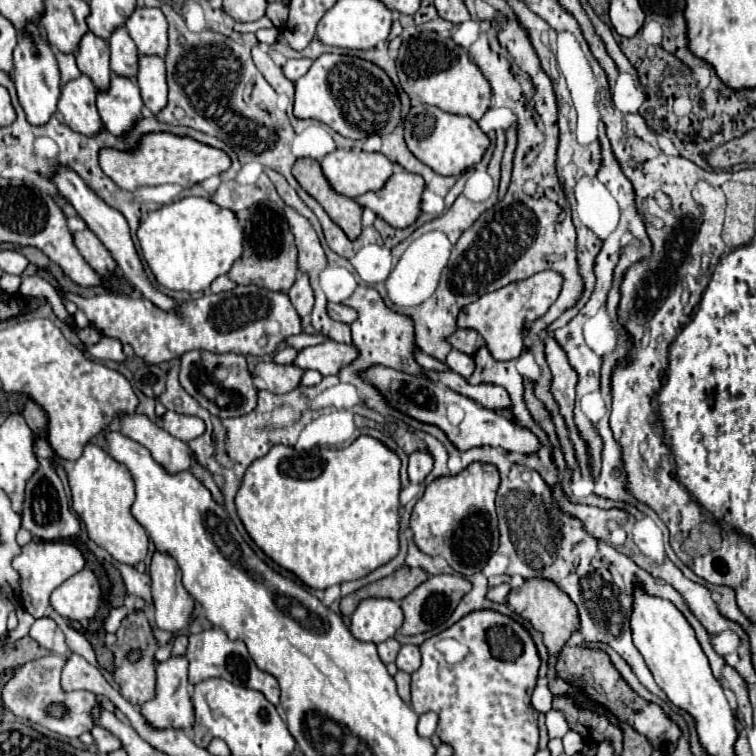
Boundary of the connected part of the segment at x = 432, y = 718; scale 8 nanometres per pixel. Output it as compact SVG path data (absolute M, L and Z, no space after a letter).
M429 711L429 713L423 713L419 715L419 725L417 725L417 733L421 737L431 737L435 733L435 727L437 727L437 713Z

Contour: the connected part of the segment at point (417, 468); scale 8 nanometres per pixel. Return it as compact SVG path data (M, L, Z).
M413 451L409 455L409 479L421 483L433 467L433 455L429 451Z

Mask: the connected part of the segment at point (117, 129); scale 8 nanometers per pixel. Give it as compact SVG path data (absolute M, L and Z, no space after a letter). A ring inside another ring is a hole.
M113 75L109 87L97 91L97 111L113 135L127 131L141 117L141 107L139 87L131 77Z

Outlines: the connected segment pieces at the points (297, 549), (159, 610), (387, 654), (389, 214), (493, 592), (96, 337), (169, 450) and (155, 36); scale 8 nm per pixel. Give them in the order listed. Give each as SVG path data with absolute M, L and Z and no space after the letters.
M369 435L357 437L345 449L319 447L317 453L311 451L309 455L303 457L287 445L273 445L265 457L253 461L245 471L235 505L247 533L265 551L265 555L295 573L305 585L327 589L331 585L361 579L397 557L401 461L395 451Z
M157 551L153 555L149 575L153 579L153 603L155 603L155 625L163 631L177 633L189 625L189 613L193 599L181 583L181 569L171 555Z
M391 637L391 639L383 641L383 643L379 643L377 649L379 649L379 657L381 657L381 661L383 661L383 663L391 663L391 661L395 661L395 657L397 657L397 653L399 653L401 643L399 643L397 639Z
M397 169L393 173L393 179L389 179L389 183L385 183L381 191L361 195L355 201L361 207L375 211L391 227L403 229L413 225L421 215L423 189L425 181L421 179L421 175Z
M501 583L501 585L493 587L493 589L489 589L487 599L491 599L491 601L505 601L507 595L509 595L509 591L511 591L511 587L507 583Z
M91 326L81 329L78 332L78 336L80 340L86 345L96 344L101 338L100 332Z
M125 415L121 417L121 429L129 439L141 443L153 459L167 471L167 473L181 473L191 467L191 451L189 445L173 435L169 435L165 429L161 429L157 423L149 421L145 415Z
M137 5L127 17L125 29L141 55L161 55L167 51L167 21L161 9Z

